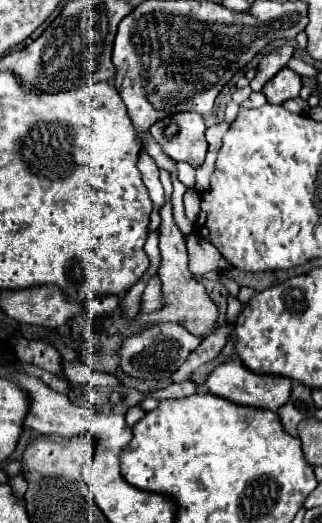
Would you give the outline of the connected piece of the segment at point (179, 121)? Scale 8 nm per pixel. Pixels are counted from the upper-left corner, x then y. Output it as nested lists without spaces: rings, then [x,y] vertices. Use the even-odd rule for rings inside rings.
[[[181,112],[163,118],[149,128],[153,138],[161,148],[177,162],[189,162],[191,166],[201,166],[207,152],[205,122],[197,112]]]

